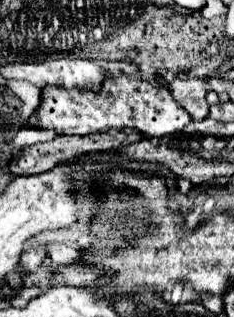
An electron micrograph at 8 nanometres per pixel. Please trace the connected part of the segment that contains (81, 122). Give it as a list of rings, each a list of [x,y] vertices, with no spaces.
[[[107,73],[101,89],[63,89],[45,87],[41,91],[41,103],[37,107],[37,129],[55,131],[55,135],[91,135],[109,129],[135,129],[143,139],[171,135],[181,131],[189,123],[189,115],[181,109],[165,87],[157,87],[145,79],[129,73]]]

